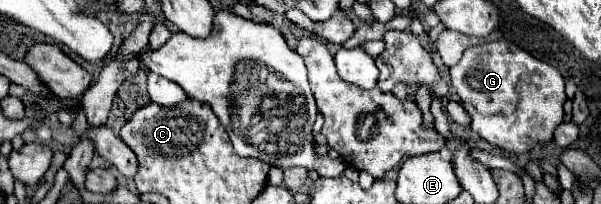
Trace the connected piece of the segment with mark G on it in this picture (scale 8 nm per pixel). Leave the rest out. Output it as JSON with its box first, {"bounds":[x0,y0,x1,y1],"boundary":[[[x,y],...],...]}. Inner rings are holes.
{"bounds":[449,38,567,154],"boundary":[[[505,38],[469,46],[449,74],[471,116],[471,130],[505,154],[525,154],[533,144],[551,142],[555,128],[563,122],[563,102],[567,100],[563,76]]]}

